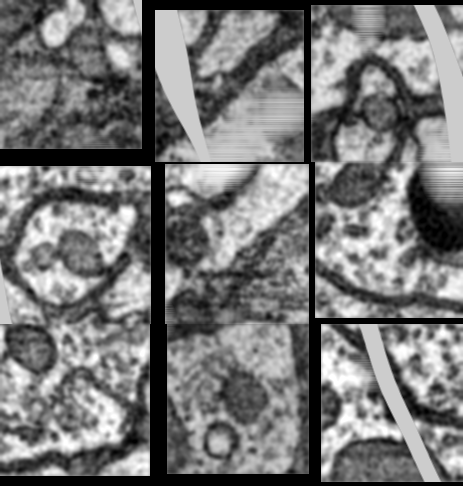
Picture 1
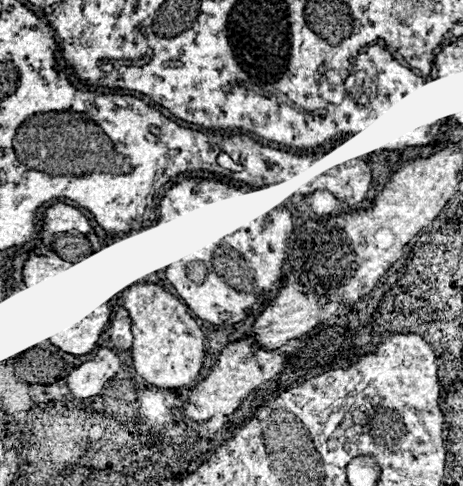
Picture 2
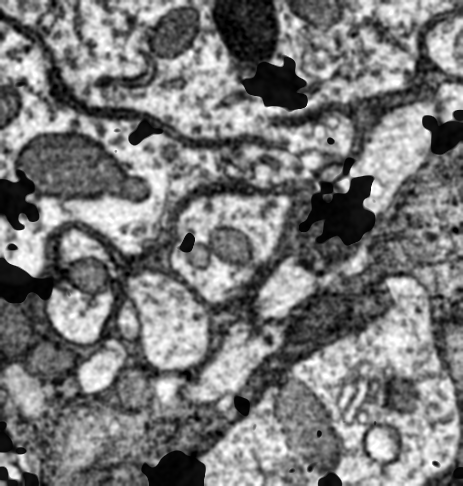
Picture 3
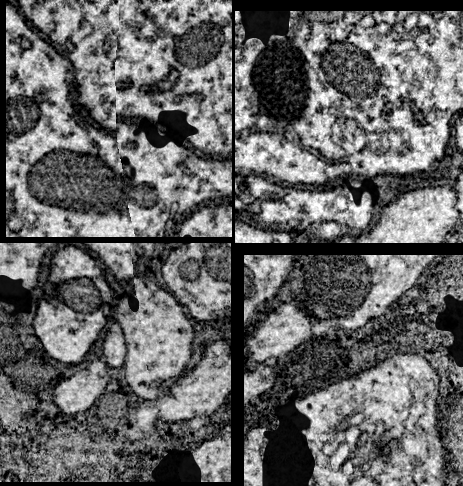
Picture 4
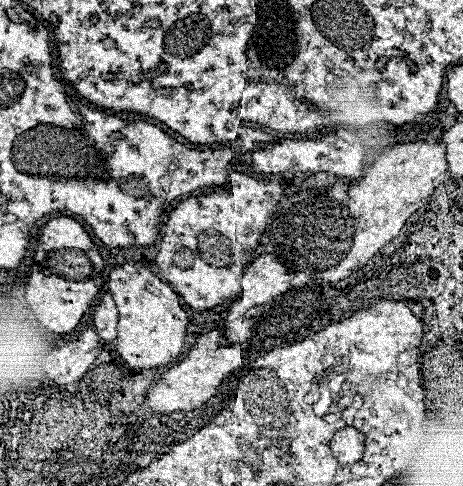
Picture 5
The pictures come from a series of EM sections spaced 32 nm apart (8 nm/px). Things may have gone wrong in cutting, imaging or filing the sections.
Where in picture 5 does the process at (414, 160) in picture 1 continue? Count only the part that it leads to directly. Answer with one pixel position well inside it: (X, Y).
(105, 316)

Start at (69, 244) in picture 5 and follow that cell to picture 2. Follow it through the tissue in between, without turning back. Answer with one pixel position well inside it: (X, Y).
(60, 217)

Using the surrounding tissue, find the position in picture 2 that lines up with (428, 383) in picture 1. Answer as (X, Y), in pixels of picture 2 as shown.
(96, 54)

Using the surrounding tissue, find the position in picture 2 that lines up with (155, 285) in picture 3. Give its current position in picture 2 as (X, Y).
(150, 297)

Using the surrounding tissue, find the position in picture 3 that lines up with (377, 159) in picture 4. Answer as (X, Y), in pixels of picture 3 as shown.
(350, 84)

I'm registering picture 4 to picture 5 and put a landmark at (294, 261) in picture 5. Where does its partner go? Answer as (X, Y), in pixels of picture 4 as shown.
(310, 312)

